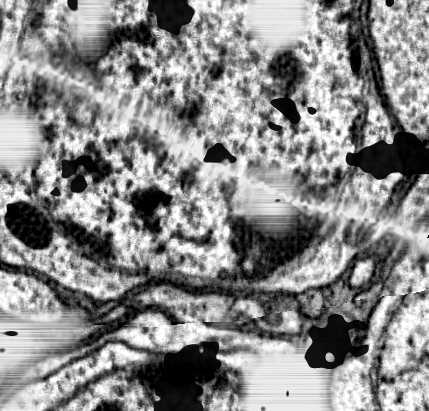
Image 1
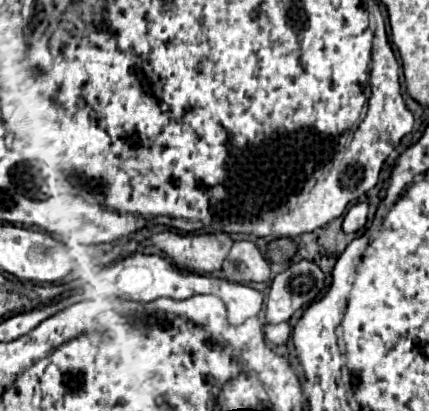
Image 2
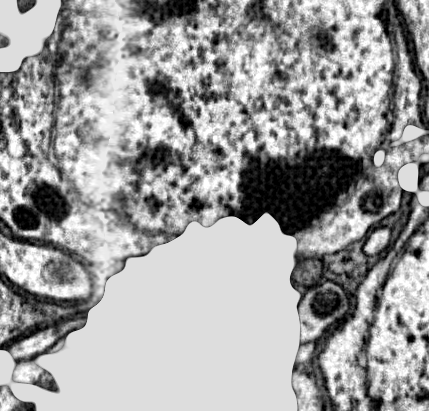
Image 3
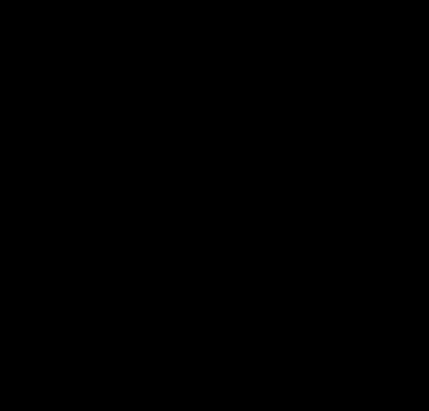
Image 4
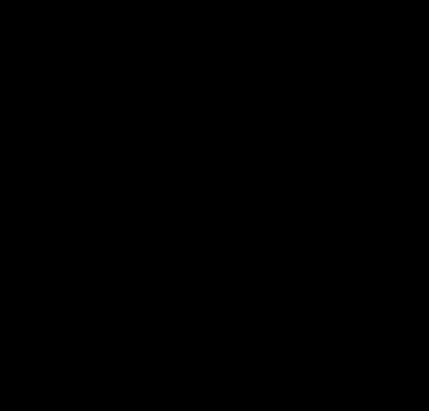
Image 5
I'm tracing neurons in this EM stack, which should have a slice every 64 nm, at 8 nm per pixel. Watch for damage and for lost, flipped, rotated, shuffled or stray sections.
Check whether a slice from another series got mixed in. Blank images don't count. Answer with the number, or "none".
none

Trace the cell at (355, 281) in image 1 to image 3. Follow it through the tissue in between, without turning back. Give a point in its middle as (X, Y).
(378, 242)

